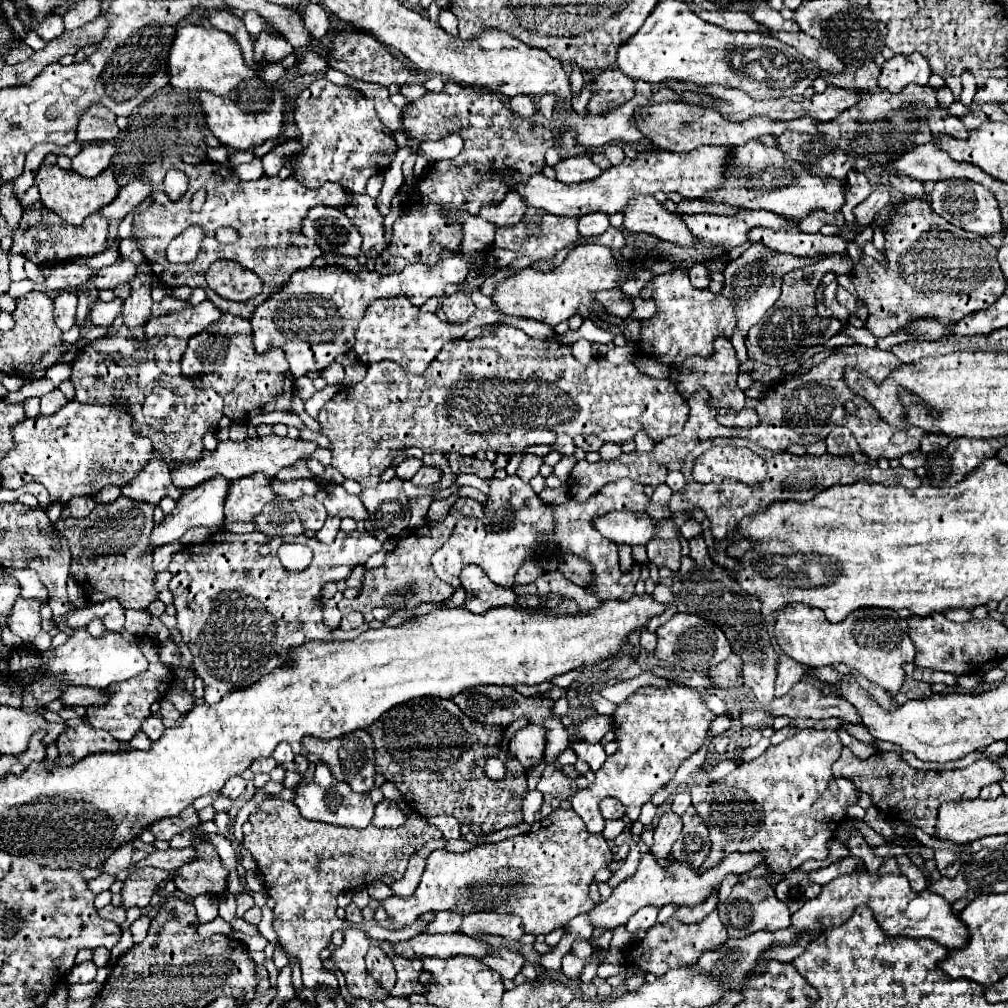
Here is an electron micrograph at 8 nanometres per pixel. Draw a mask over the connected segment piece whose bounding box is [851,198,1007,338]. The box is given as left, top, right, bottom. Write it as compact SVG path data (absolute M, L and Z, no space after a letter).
M907 198L903 204L899 204L885 230L885 248L889 268L877 266L873 260L863 256L863 266L851 270L851 280L857 288L857 294L861 300L865 300L869 308L865 328L871 330L877 338L893 334L895 330L903 328L911 318L935 316L945 324L957 322L965 314L989 308L1007 288L1007 282L1001 276L1001 268L997 262L997 250L989 246L983 236L973 238L971 232L965 232L951 226L947 220L941 220L941 216L935 214L923 200Z

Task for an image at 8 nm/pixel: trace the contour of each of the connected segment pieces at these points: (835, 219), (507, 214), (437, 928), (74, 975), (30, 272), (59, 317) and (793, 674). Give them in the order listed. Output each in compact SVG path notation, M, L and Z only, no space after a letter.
M811 212L805 220L801 220L801 230L803 232L817 232L821 226L833 224L833 226L843 226L843 218L827 212Z
M509 192L501 202L493 204L493 206L483 206L479 216L483 220L489 220L495 226L511 228L521 220L523 212L525 212L525 206L521 204L517 192Z
M435 912L435 920L427 924L425 932L431 934L449 934L449 932L459 932L461 926L461 916L455 912Z
M81 962L81 964L73 966L67 972L65 980L69 980L71 984L75 984L75 982L91 982L95 978L95 972L97 972L97 966L93 962Z
M27 260L27 262L25 262L25 272L27 272L27 278L35 284L45 284L46 277L44 273L39 269L38 266L33 264L31 260Z
M63 290L55 298L55 324L61 330L69 330L75 324L75 308L77 308L77 292Z
M781 654L779 656L779 666L777 666L777 684L775 684L775 694L785 696L795 682L805 674L805 666L795 662L791 656Z

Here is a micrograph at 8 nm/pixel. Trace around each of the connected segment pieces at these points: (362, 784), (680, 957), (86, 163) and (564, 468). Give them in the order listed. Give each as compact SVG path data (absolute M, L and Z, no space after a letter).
M357 730L329 742L317 740L313 752L329 764L337 780L345 780L355 792L369 792L375 786L375 750L367 730Z
M713 910L699 924L683 924L683 922L679 922L675 918L669 918L663 924L655 924L647 932L647 936L639 944L635 944L631 948L631 962L635 966L643 968L645 972L653 972L655 976L661 976L661 974L665 974L671 968L691 966L693 962L697 962L701 952L719 948L721 944L725 944L725 940L727 940L727 928L719 920L719 912L717 910Z
M103 142L103 144L87 144L71 160L71 170L85 176L85 178L95 178L109 166L113 154L115 154L113 144L107 144L107 142Z
M567 456L567 458L561 458L555 466L553 466L553 474L559 478L559 480L567 480L569 478L569 472L573 470L573 464L575 464L577 460L573 458L573 456Z

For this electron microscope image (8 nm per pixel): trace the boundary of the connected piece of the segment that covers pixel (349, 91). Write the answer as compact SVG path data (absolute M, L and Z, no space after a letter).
M325 78L313 82L299 94L295 100L293 124L301 132L297 142L303 150L289 160L291 176L307 188L321 186L323 182L339 182L347 192L363 194L369 176L383 172L397 150L393 138L383 132L373 98L363 96L351 86L335 86Z

